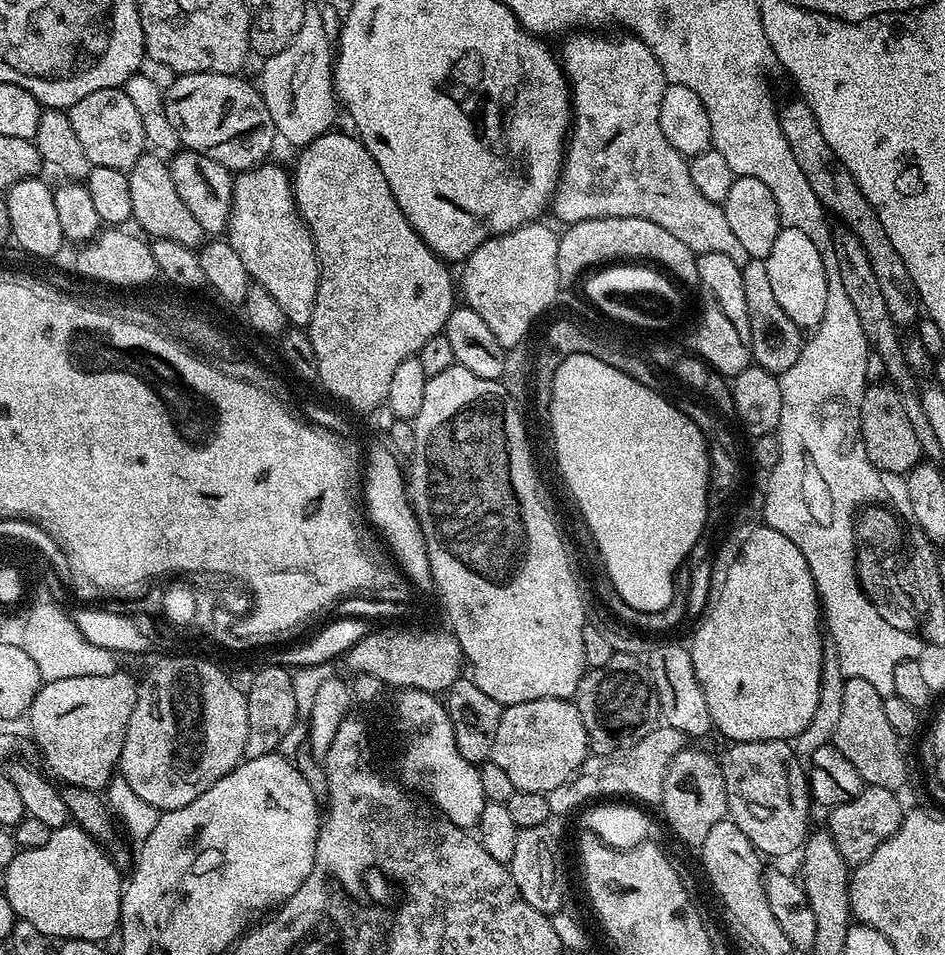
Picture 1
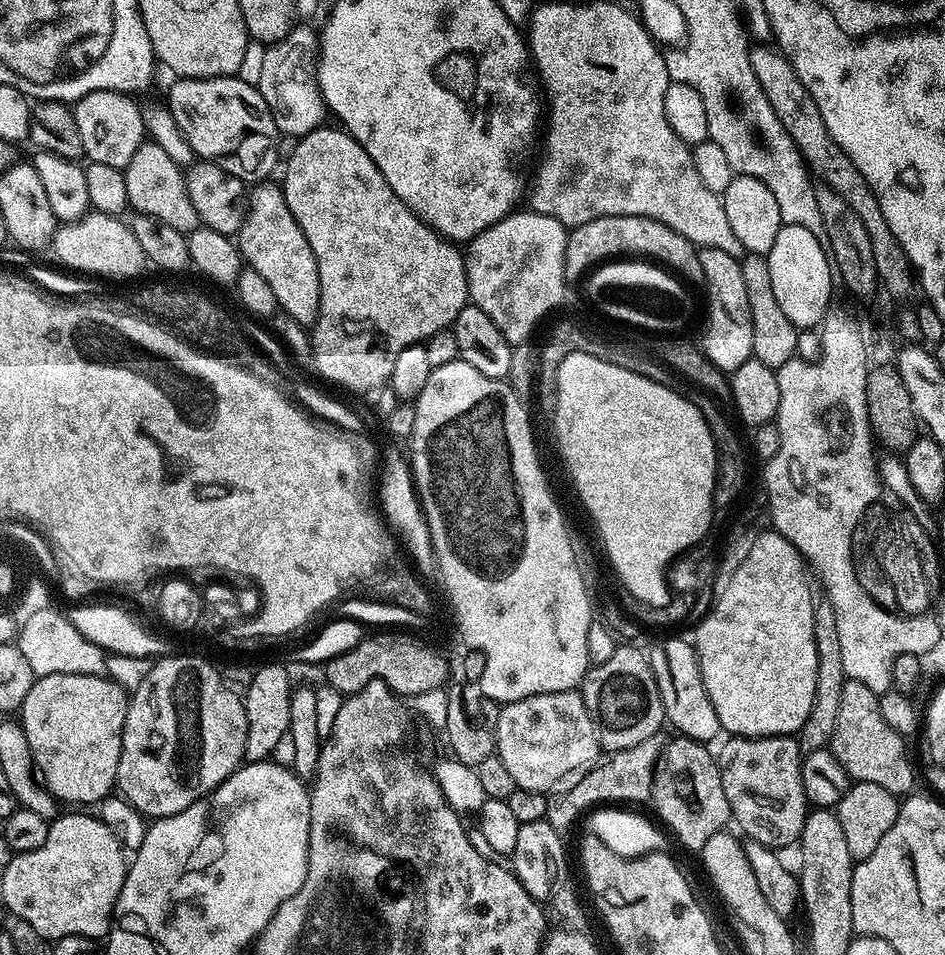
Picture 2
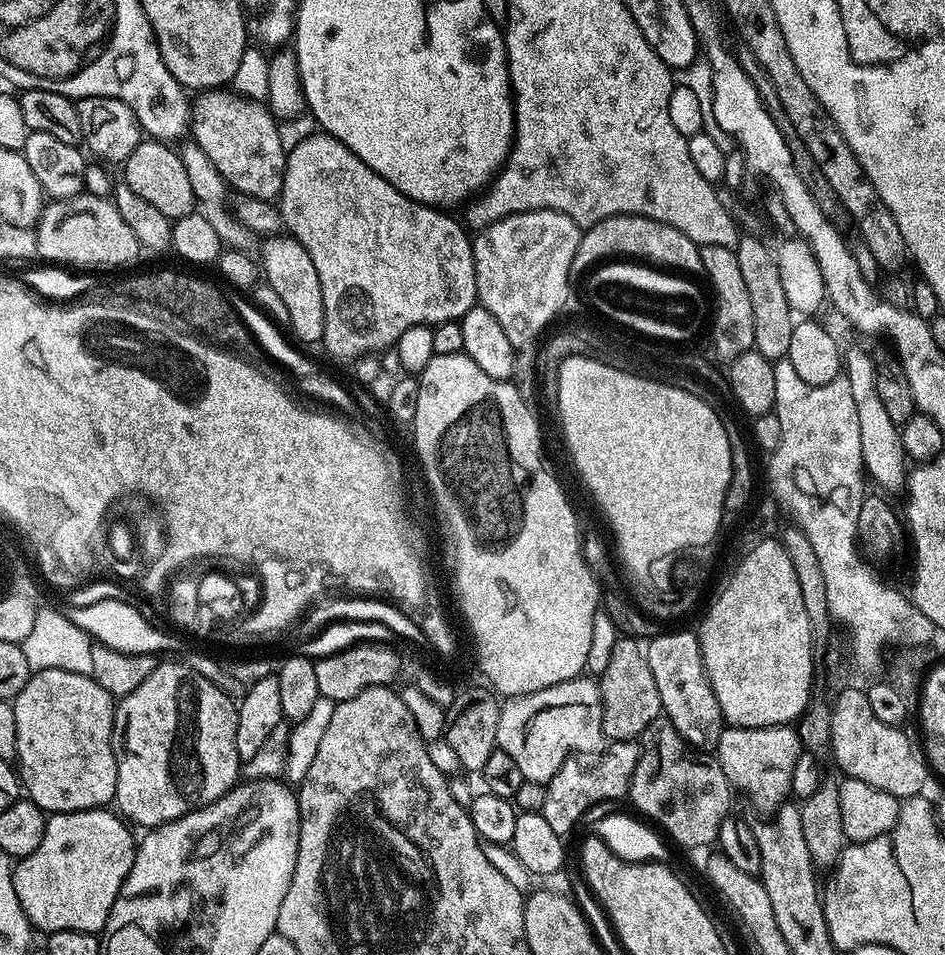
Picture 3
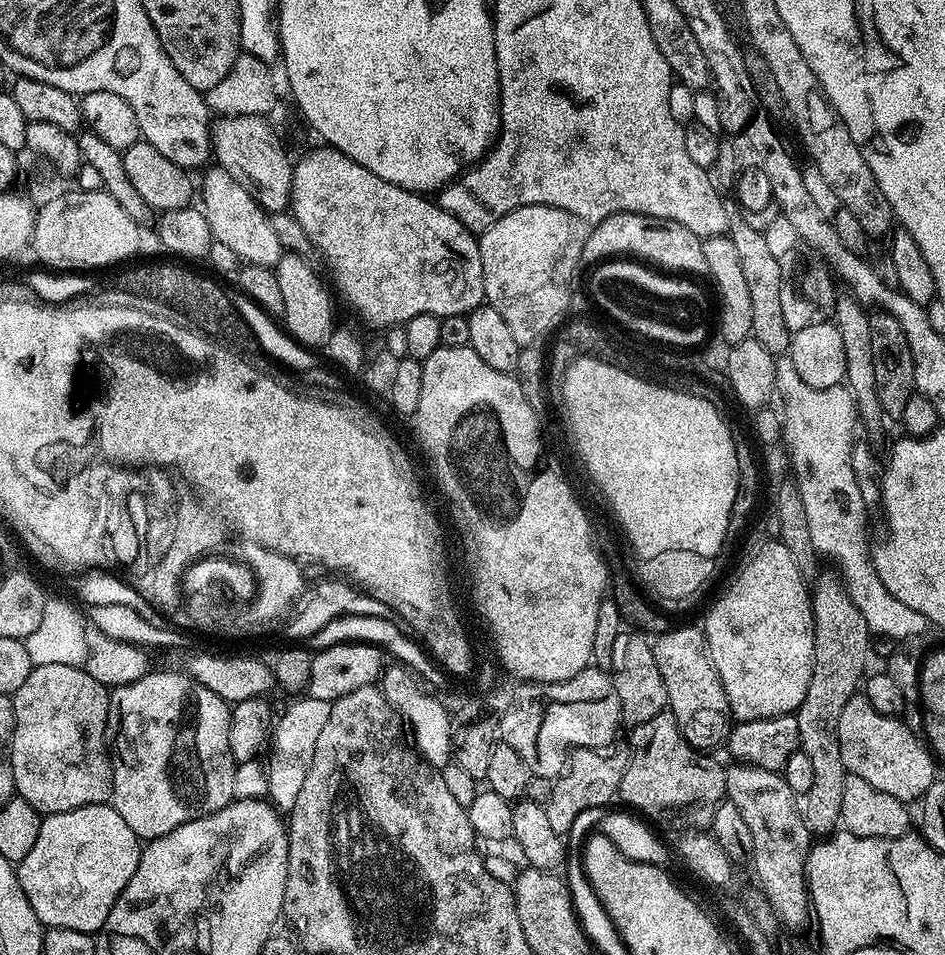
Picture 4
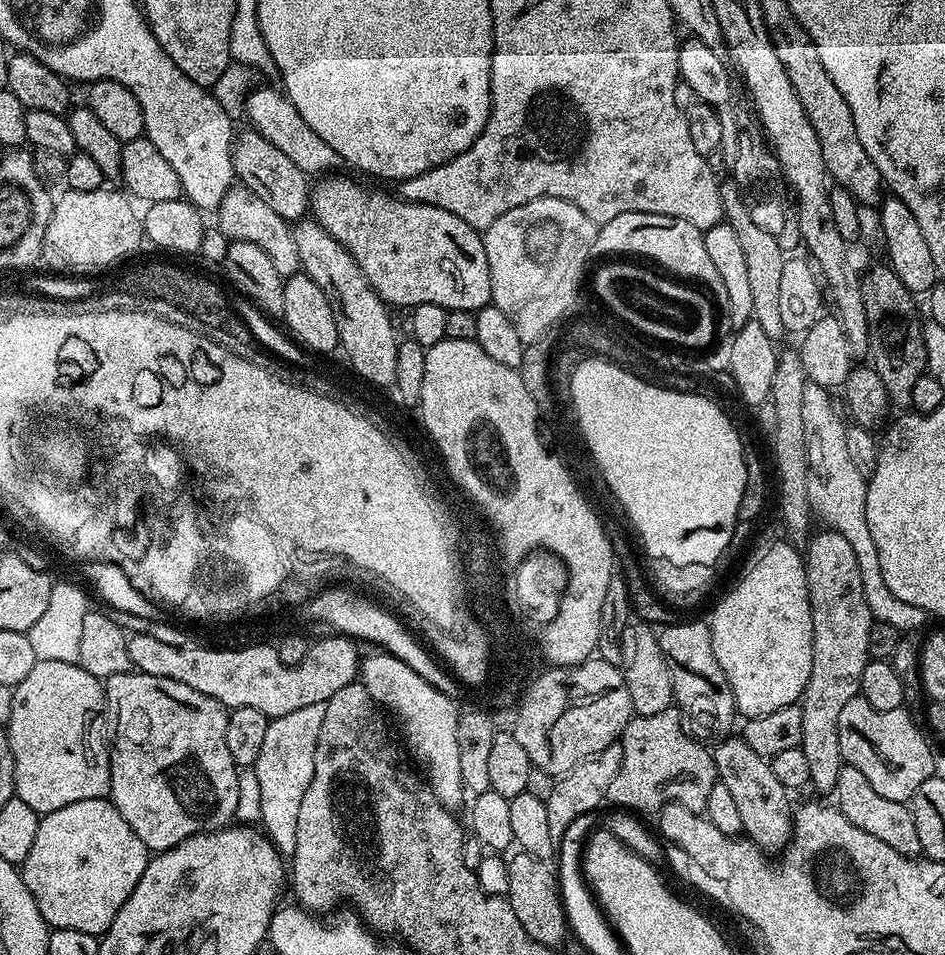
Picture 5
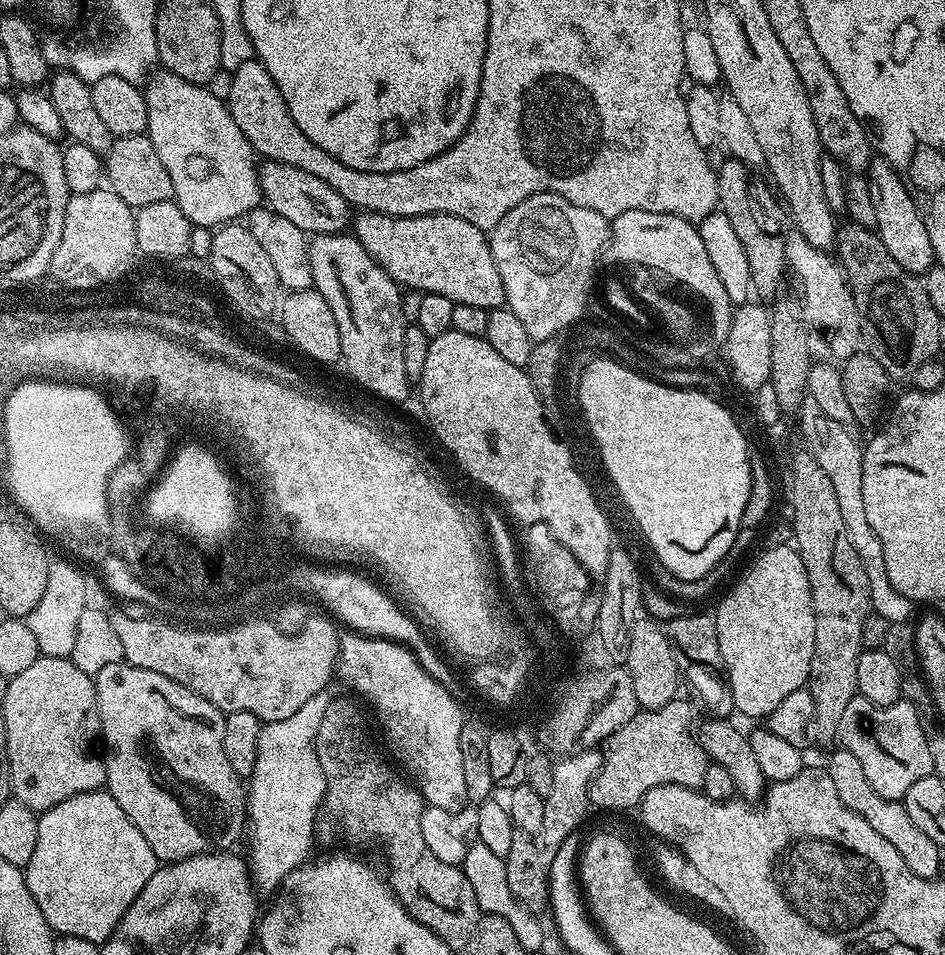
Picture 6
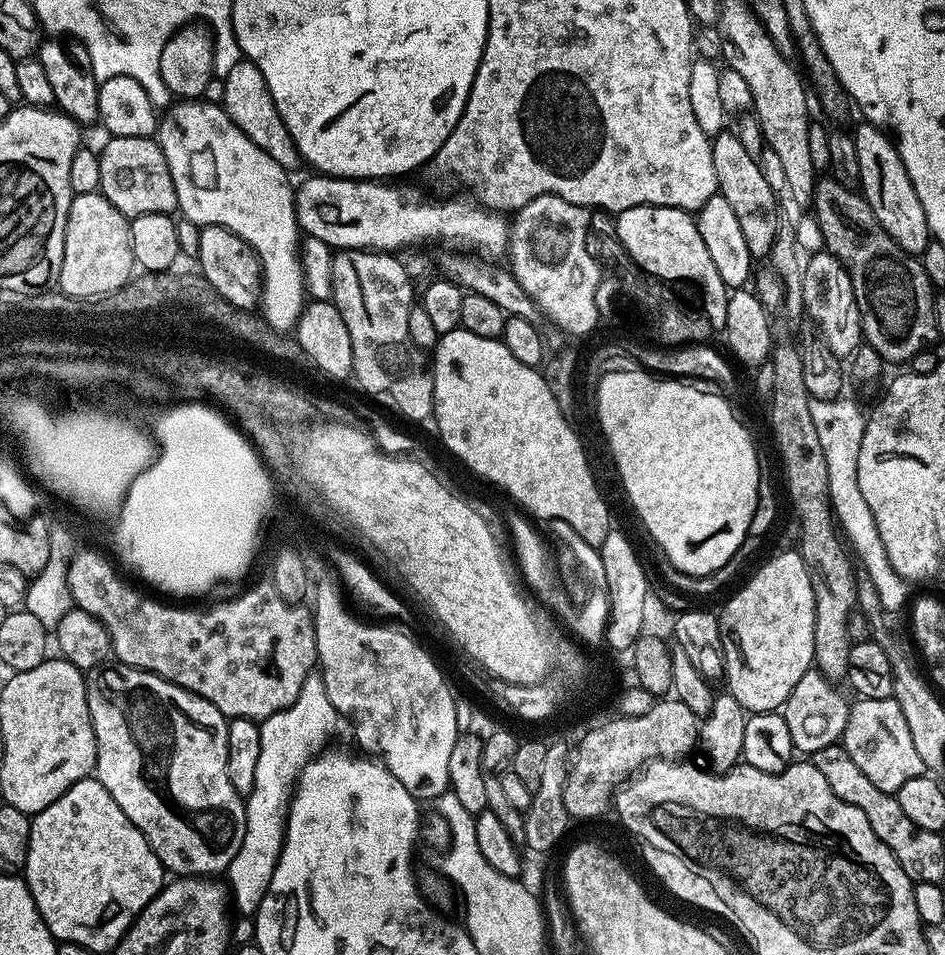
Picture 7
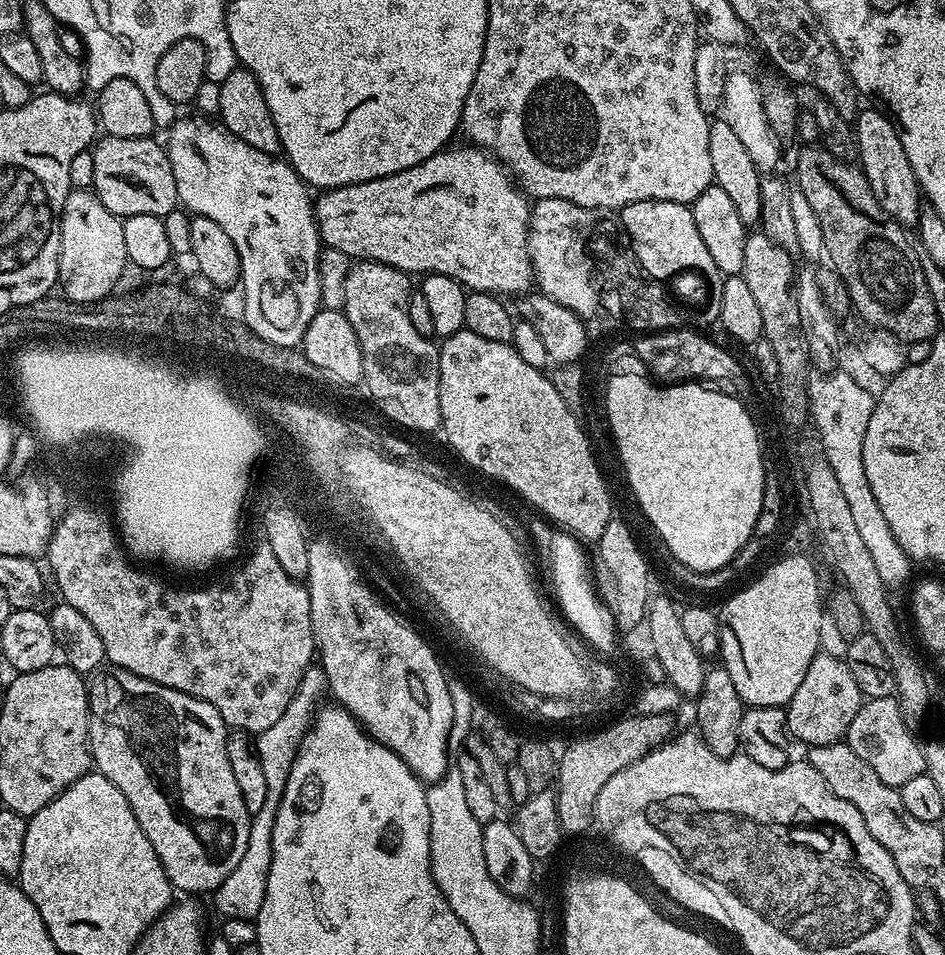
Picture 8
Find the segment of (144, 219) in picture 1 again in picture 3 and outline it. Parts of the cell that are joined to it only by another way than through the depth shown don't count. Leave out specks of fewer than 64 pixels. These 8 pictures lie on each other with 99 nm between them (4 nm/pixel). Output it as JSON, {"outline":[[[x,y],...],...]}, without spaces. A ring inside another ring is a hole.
{"outline":[[[151,138],[141,139],[138,146],[122,162],[124,168],[123,183],[127,184],[138,198],[151,202],[155,208],[166,218],[173,222],[190,215],[197,207],[194,198],[194,190],[190,190],[190,178],[186,174],[186,166],[182,166],[182,158],[179,151],[171,143],[154,140]]]}

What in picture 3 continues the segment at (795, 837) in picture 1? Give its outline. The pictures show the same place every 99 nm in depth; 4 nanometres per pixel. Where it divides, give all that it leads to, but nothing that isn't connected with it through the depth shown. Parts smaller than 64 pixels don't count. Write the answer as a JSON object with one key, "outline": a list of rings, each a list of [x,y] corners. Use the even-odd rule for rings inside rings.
{"outline":[[[792,726],[778,728],[725,727],[718,738],[714,755],[722,774],[760,812],[775,813],[792,796],[794,768],[802,751],[799,731]]]}

